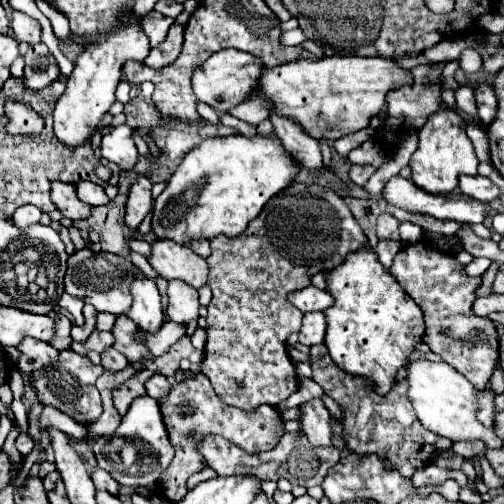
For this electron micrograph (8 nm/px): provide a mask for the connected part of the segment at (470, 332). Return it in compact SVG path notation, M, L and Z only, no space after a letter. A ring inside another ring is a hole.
M425 243L405 245L393 259L391 267L393 277L399 285L423 307L425 313L425 337L423 341L431 347L433 353L441 355L445 363L457 367L471 383L485 387L493 367L497 363L497 331L491 319L477 319L471 305L475 299L475 289L481 283L481 277L469 277L463 265L443 251L437 251Z

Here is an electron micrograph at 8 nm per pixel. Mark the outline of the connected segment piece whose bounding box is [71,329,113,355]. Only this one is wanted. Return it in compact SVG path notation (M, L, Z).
M95 329L95 331L89 335L89 339L87 339L87 341L73 341L71 349L73 349L75 353L81 353L81 355L85 355L87 351L97 351L97 353L103 353L103 351L107 351L107 349L109 349L109 345L111 345L111 343L113 343L113 335L111 335L111 333Z

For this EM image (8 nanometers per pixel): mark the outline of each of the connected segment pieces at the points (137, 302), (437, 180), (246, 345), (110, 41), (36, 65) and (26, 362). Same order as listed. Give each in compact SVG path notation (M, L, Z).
M147 277L135 279L133 283L133 307L129 309L129 319L133 319L147 333L157 333L167 321L157 285Z
M445 107L439 113L445 115L443 123L433 125L433 119L429 119L425 123L425 127L419 131L419 147L411 155L411 161L409 161L411 181L419 189L423 189L425 193L431 193L431 195L447 195L447 193L455 191L459 185L459 175L473 175L475 177L477 165L479 165L479 159L475 155L475 147L465 133L465 121L457 113L453 113Z
M293 181L289 187L271 197L257 219L249 223L241 239L213 239L211 257L207 259L213 299L207 307L207 345L205 359L201 361L199 369L209 377L223 403L253 411L261 403L275 407L297 391L299 379L285 343L291 333L301 329L303 313L287 301L287 295L295 289L307 287L315 273L339 267L349 253L355 253L367 245L369 241L363 229L351 215L345 201L331 187L317 183L307 185L299 181Z
M127 13L123 17L123 23L117 29L113 29L113 33L99 37L95 45L91 45L87 51L83 51L77 57L73 73L67 79L67 89L57 99L55 111L53 111L53 117L55 117L53 131L63 145L71 149L85 145L85 141L97 129L103 115L115 103L115 89L117 89L117 83L121 81L123 63L127 59L143 61L145 53L149 53L149 43L145 39L145 33L141 31L141 25L131 17L131 13Z
M43 43L29 45L29 49L25 53L23 71L25 71L23 85L25 85L25 89L31 89L31 91L39 91L39 89L51 85L61 75L55 59L51 57L51 53L47 51L47 47Z
M23 339L19 351L21 351L21 357L19 357L17 365L23 373L39 371L39 369L55 363L59 357L57 349L53 349L49 343L41 343L37 339Z

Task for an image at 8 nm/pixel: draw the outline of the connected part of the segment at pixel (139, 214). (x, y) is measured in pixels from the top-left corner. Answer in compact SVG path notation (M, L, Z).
M139 177L129 193L127 207L125 207L125 225L129 229L137 229L141 221L149 215L153 209L153 197L151 197L151 181L147 177Z

